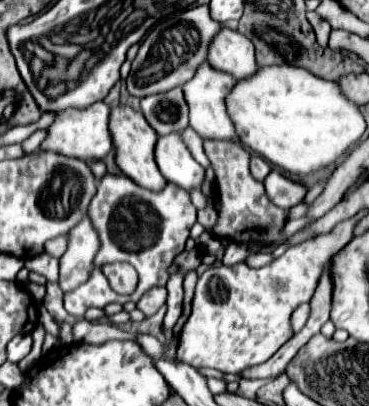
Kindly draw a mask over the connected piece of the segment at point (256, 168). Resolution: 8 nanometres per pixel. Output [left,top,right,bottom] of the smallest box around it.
[251,154,271,180]

